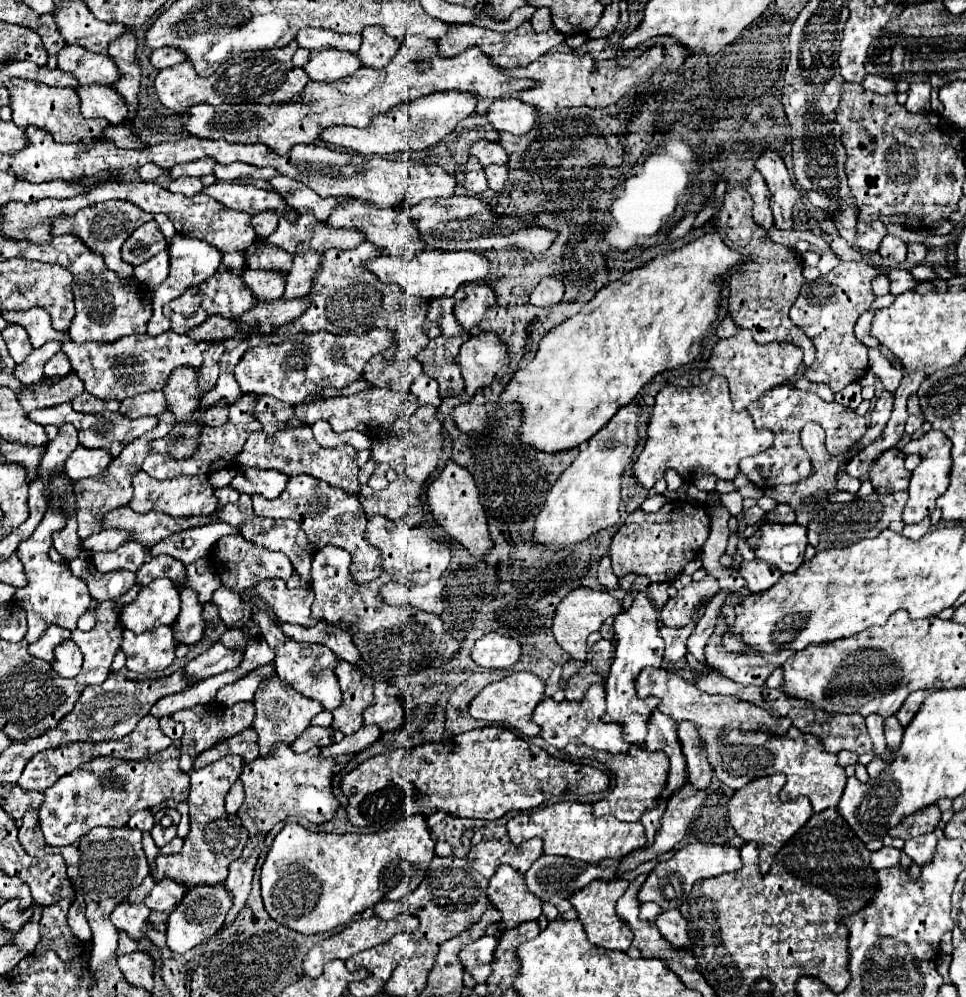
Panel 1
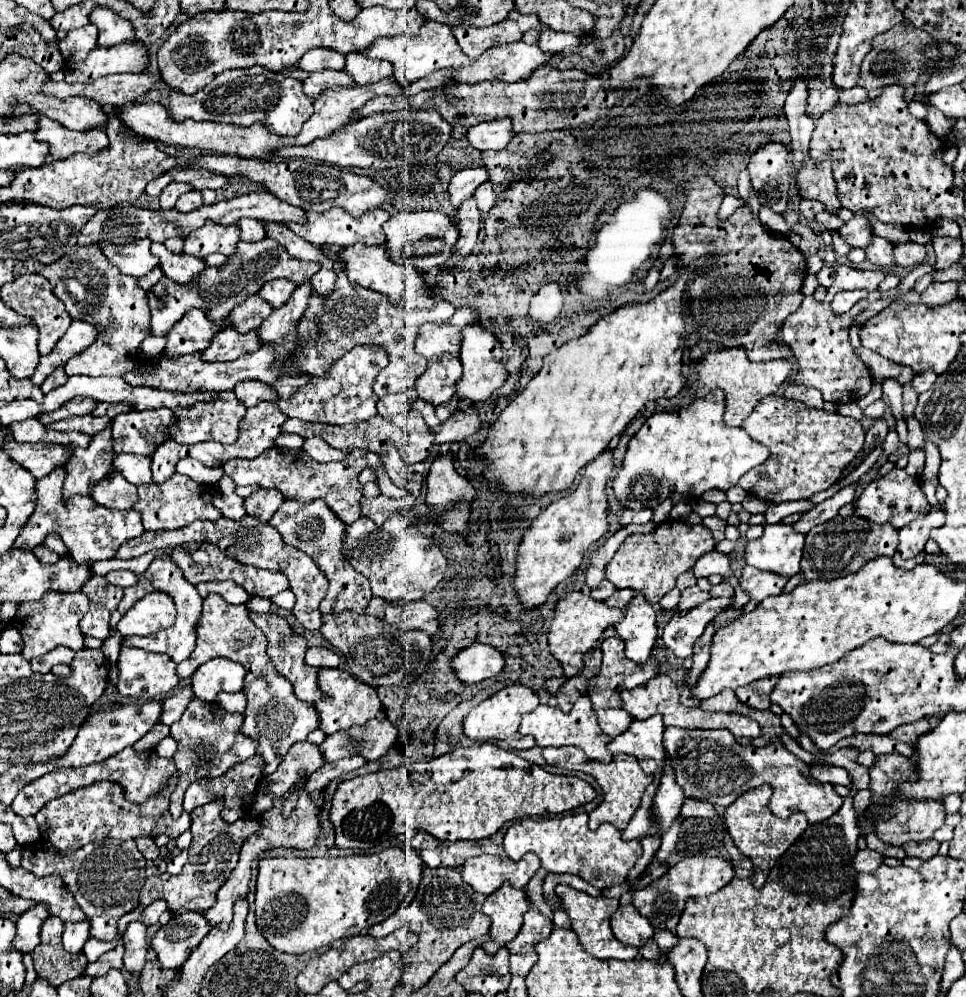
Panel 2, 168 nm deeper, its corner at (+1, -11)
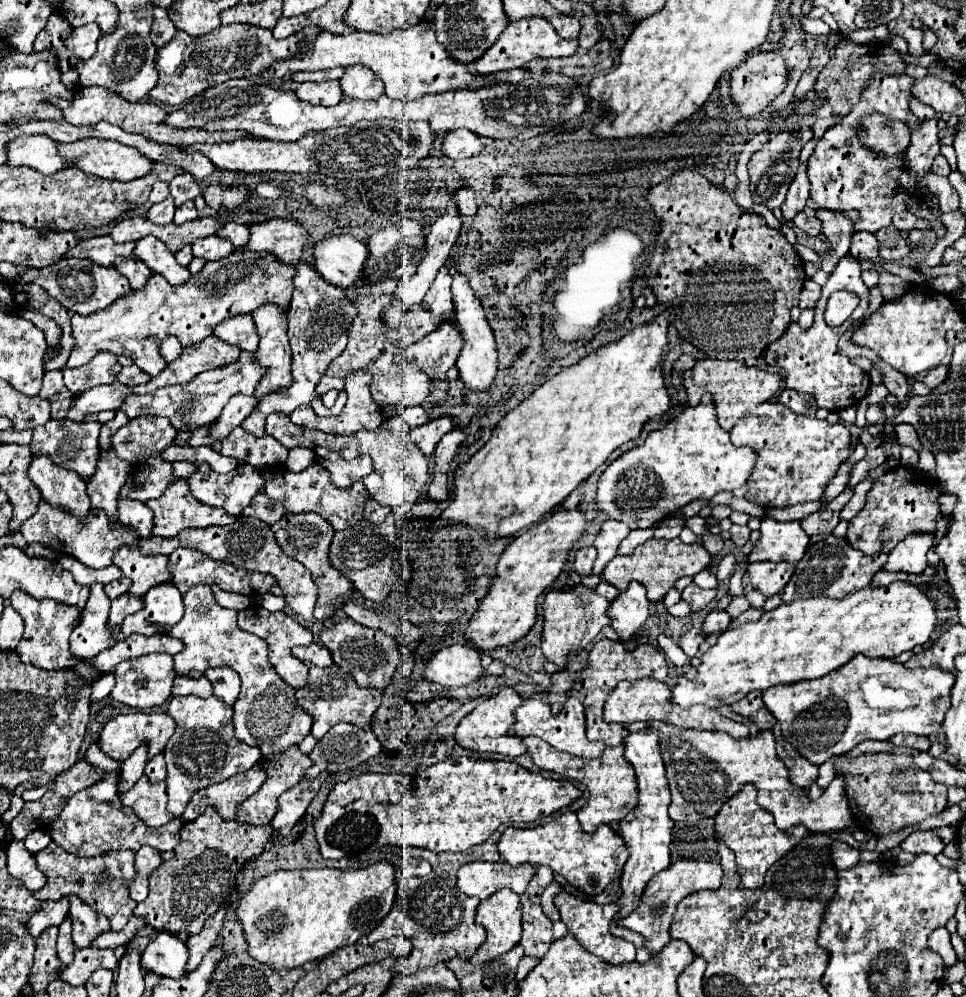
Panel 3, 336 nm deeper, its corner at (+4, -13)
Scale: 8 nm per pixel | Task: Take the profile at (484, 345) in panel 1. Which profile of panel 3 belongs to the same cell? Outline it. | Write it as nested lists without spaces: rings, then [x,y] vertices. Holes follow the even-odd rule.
[[[448,262],[454,282],[452,282],[452,300],[454,300],[454,310],[456,310],[456,322],[460,326],[460,330],[464,332],[464,346],[460,350],[460,356],[456,360],[456,368],[460,372],[460,380],[466,384],[466,388],[480,392],[480,390],[488,390],[494,384],[496,378],[496,368],[498,368],[498,352],[496,352],[496,342],[494,342],[494,332],[486,322],[482,304],[478,300],[478,296],[472,292],[468,280],[456,272],[456,266],[452,262]]]

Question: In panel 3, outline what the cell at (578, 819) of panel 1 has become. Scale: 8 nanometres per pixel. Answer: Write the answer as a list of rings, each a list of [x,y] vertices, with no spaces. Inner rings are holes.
[[[566,812],[560,818],[534,828],[508,826],[498,840],[498,852],[510,866],[518,866],[524,862],[546,864],[556,874],[562,874],[568,884],[590,896],[600,894],[608,884],[620,880],[624,862],[628,860],[628,850],[620,834],[616,834],[608,824],[598,826],[592,834],[584,832],[576,818],[576,812]]]

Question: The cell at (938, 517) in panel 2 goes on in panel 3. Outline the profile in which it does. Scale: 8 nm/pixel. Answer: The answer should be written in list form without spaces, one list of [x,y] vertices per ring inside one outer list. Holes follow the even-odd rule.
[[[908,534],[898,546],[890,552],[884,570],[890,572],[912,572],[920,574],[928,566],[926,554],[934,546],[934,534]]]

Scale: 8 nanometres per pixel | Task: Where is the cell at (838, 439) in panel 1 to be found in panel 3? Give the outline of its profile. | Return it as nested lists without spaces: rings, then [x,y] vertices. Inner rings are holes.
[[[764,402],[756,408],[752,408],[748,414],[744,414],[736,426],[730,432],[732,444],[736,446],[750,446],[758,452],[758,462],[756,462],[756,470],[750,474],[748,478],[748,492],[746,492],[746,500],[760,504],[764,508],[786,508],[786,506],[794,506],[800,502],[810,502],[810,500],[818,500],[828,482],[836,476],[838,466],[850,456],[850,452],[854,450],[854,442],[852,442],[852,434],[850,428],[846,424],[828,424],[826,420],[818,420],[808,418],[804,414],[794,414],[792,410],[788,410],[784,404],[780,402]]]

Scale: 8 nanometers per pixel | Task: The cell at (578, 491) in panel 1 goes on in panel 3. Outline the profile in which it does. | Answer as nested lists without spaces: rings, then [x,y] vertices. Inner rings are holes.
[[[578,506],[574,510],[558,508],[546,514],[536,526],[524,530],[516,536],[500,556],[496,578],[488,588],[486,598],[472,616],[466,638],[478,648],[490,650],[496,646],[510,644],[528,634],[538,616],[538,598],[554,584],[554,580],[564,570],[568,552],[586,532],[586,512]]]

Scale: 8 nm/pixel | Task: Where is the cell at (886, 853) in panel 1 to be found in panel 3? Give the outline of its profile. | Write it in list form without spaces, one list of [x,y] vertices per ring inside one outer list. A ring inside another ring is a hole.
[[[834,842],[832,844],[832,860],[836,868],[848,870],[860,862],[860,850],[848,846],[846,842]]]

